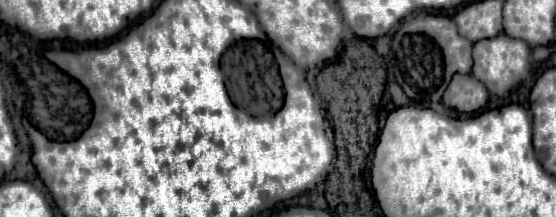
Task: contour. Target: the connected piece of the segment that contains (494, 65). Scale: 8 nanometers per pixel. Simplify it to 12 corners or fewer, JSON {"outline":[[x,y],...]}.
{"outline":[[506,34],[474,44],[474,78],[504,96],[528,74],[530,46]]}

